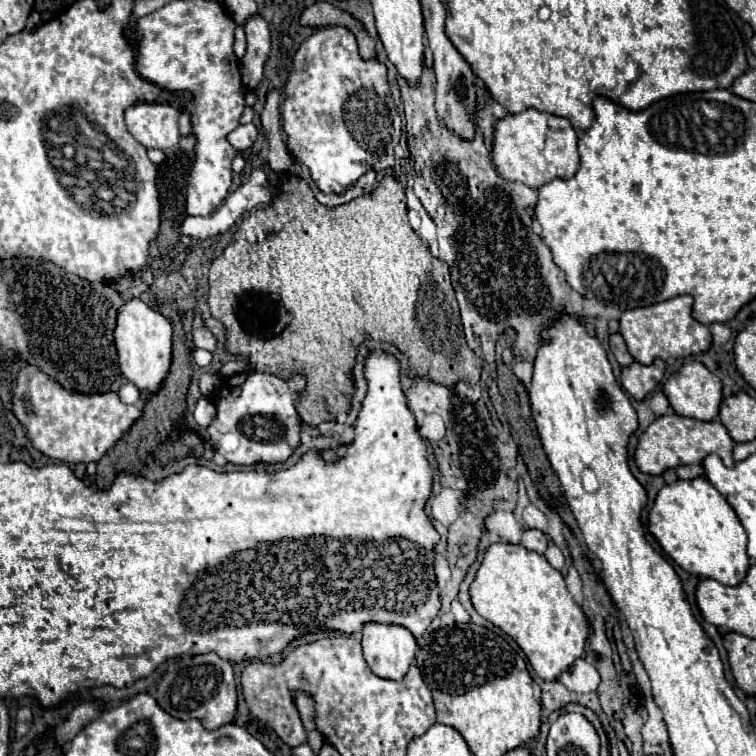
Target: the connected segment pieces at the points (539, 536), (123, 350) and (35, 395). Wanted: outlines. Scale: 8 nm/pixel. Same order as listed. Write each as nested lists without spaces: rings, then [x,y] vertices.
[[[525,530],[523,532],[523,538],[521,538],[521,544],[527,548],[527,550],[533,550],[537,554],[543,554],[545,548],[547,548],[547,538],[541,530]]]
[[[131,298],[119,308],[115,326],[115,348],[121,374],[139,390],[157,392],[171,366],[171,324],[169,320],[145,304],[141,298]]]
[[[35,364],[21,366],[21,370],[15,374],[11,394],[13,414],[25,428],[33,448],[65,464],[97,462],[141,416],[141,410],[137,406],[123,404],[117,392],[87,396],[63,388],[55,378],[47,376]]]

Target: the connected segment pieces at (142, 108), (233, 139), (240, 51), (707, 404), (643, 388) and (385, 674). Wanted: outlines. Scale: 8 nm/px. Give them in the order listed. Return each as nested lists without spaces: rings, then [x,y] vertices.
[[[133,104],[125,110],[127,130],[147,148],[167,150],[177,146],[179,112],[169,104]]]
[[[239,124],[227,134],[227,140],[235,150],[249,150],[257,140],[257,128],[255,124]]]
[[[237,26],[235,28],[235,42],[233,42],[233,52],[235,52],[235,56],[237,58],[241,58],[243,54],[245,54],[245,34],[243,34],[243,28],[241,26]]]
[[[701,362],[685,364],[665,384],[663,392],[671,408],[687,418],[715,420],[721,404],[721,380]]]
[[[655,358],[653,364],[649,366],[633,362],[631,366],[621,370],[621,386],[635,400],[645,400],[647,394],[661,382],[663,372],[665,372],[665,362],[659,358]]]
[[[365,624],[361,644],[371,672],[387,680],[401,680],[417,652],[413,634],[395,624]]]

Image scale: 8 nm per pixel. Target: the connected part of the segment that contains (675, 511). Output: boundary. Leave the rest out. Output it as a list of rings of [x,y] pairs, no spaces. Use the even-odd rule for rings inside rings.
[[[705,478],[677,480],[675,484],[663,486],[655,496],[653,508],[649,510],[649,532],[675,564],[679,564],[683,570],[687,570],[695,576],[713,578],[725,586],[737,586],[749,570],[747,534],[745,534],[735,510]]]

